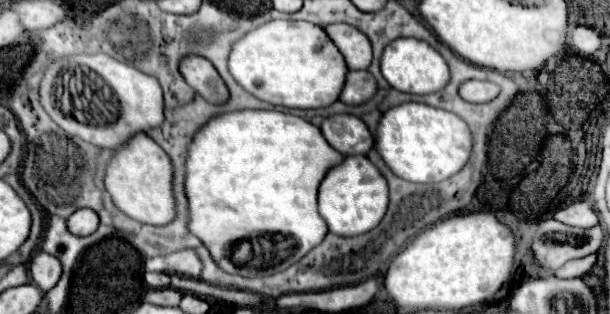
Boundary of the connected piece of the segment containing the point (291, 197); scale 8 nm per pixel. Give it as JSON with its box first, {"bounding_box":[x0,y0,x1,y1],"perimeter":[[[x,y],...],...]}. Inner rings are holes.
{"bounding_box":[184,110,342,274],"perimeter":[[[236,110],[236,112],[228,112],[228,114],[218,114],[216,118],[210,118],[208,124],[204,124],[194,136],[192,142],[188,146],[188,158],[184,162],[184,190],[186,190],[186,198],[188,198],[188,232],[192,232],[196,238],[200,238],[200,242],[208,248],[210,256],[214,258],[214,262],[228,274],[248,274],[248,270],[240,270],[240,266],[232,266],[232,262],[228,262],[228,246],[232,246],[232,242],[236,242],[236,238],[244,238],[249,240],[254,237],[282,234],[284,236],[292,236],[296,238],[296,258],[302,258],[304,254],[308,254],[314,246],[318,246],[324,236],[328,234],[326,222],[320,218],[318,214],[318,206],[316,206],[316,194],[318,194],[318,184],[324,178],[326,170],[334,164],[342,162],[342,154],[332,150],[332,146],[328,146],[328,142],[322,138],[320,128],[312,126],[310,122],[306,122],[304,118],[292,116],[292,114],[284,114],[278,110]]]}

